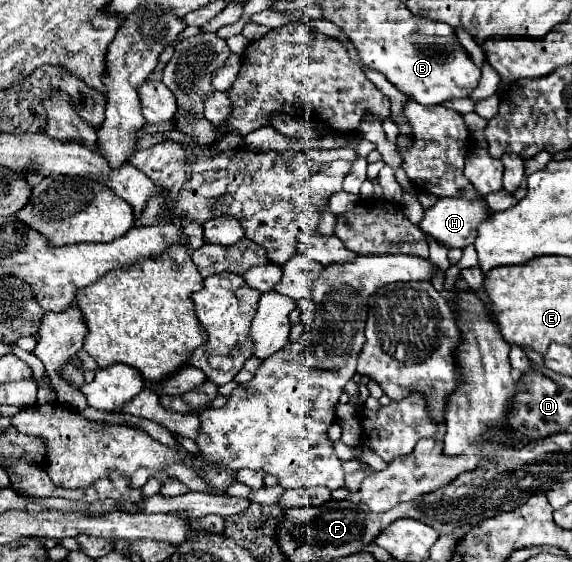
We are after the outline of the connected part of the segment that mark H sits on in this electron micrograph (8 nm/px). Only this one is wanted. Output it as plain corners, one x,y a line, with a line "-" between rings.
438,198
438,202
424,210
424,218
420,222
420,230
442,242
446,248
466,248
474,244
480,222
486,220
486,206
454,200
454,198

